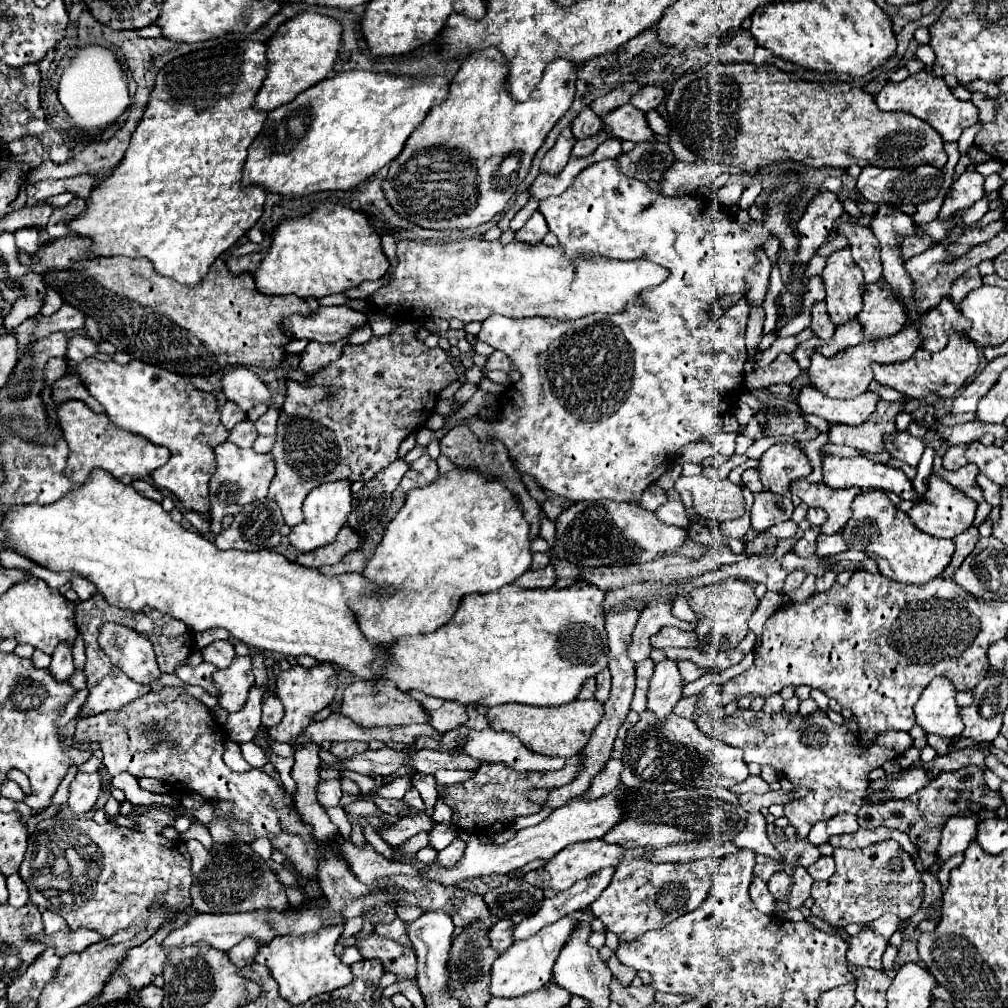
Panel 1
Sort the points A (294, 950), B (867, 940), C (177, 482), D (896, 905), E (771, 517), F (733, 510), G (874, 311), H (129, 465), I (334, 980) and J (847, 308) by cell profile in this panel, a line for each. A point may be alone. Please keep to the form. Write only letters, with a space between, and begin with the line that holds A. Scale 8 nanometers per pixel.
A I
B
C
D
E
F
G
H
J

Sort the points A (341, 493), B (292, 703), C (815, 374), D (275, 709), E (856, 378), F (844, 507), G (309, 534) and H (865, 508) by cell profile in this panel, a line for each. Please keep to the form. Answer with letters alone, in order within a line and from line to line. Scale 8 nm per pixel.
A G
B
C E
D
F
H

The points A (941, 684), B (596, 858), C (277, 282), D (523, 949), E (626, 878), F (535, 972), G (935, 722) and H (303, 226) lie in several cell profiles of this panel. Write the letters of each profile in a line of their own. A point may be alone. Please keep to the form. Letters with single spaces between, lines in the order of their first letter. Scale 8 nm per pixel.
A G
B
C H
D F
E

